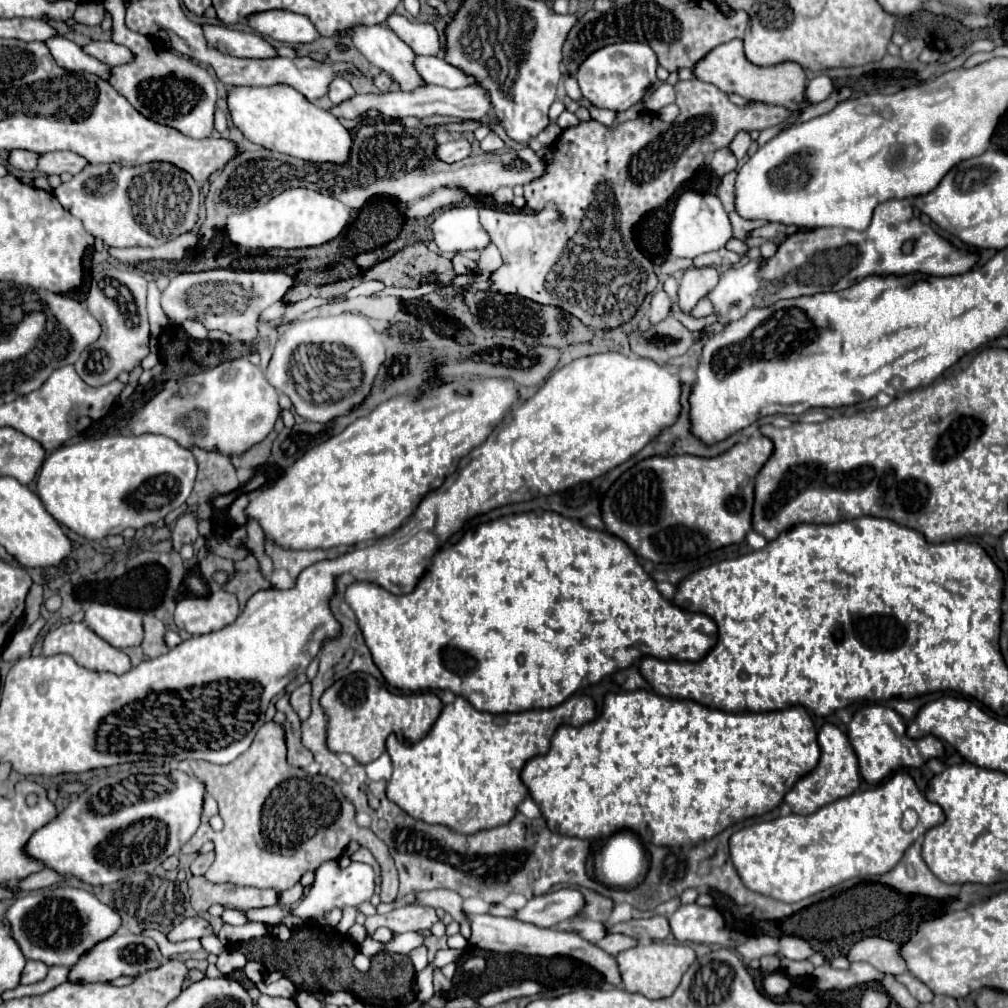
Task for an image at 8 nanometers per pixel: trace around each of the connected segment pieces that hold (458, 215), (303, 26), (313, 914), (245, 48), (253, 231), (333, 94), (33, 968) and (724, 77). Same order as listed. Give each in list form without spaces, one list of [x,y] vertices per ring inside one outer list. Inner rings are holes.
[[[475,206],[445,208],[433,222],[433,242],[441,252],[467,252],[485,250],[491,242],[489,234],[479,222]]]
[[[269,10],[261,14],[251,14],[247,18],[247,24],[261,32],[263,36],[269,36],[279,42],[291,42],[291,44],[305,44],[321,38],[319,30],[313,26],[313,22],[295,12],[287,10]]]
[[[335,860],[323,862],[319,868],[315,868],[315,882],[311,884],[309,892],[301,898],[301,902],[291,908],[295,916],[305,920],[307,924],[321,924],[325,926],[325,916],[333,908],[345,908],[345,906],[359,906],[367,900],[371,900],[375,892],[375,872],[369,864],[363,862],[351,862],[347,868],[341,868]]]
[[[203,24],[209,46],[237,58],[275,58],[277,50],[259,34],[245,34],[227,26]]]
[[[293,188],[287,192],[281,192],[277,198],[269,200],[261,208],[247,210],[243,214],[229,216],[229,222],[225,226],[229,240],[243,248],[307,248],[307,246],[321,246],[345,228],[349,222],[349,208],[341,204],[335,198],[329,198],[325,194],[305,190],[305,188]]]
[[[333,78],[333,82],[329,84],[329,100],[333,102],[333,104],[339,104],[339,102],[343,102],[343,100],[347,100],[349,96],[353,96],[355,94],[355,90],[351,88],[351,84],[345,80],[345,78]]]
[[[27,960],[25,968],[23,968],[23,974],[21,974],[21,984],[33,984],[33,982],[39,982],[47,976],[47,966],[43,962],[35,962],[35,960]]]
[[[731,40],[727,44],[721,44],[713,48],[697,66],[695,66],[695,76],[703,82],[709,82],[717,86],[723,92],[735,92],[743,96],[745,100],[757,100],[765,104],[775,104],[775,106],[785,106],[791,112],[805,110],[809,106],[809,100],[805,96],[807,88],[807,76],[803,68],[795,62],[783,62],[777,66],[755,66],[751,64],[745,54],[743,54],[743,42],[741,40]]]

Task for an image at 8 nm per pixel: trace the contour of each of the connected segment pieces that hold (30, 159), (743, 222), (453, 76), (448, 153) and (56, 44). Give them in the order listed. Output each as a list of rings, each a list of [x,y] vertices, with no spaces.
[[[13,150],[9,156],[9,164],[19,168],[19,170],[35,170],[37,162],[39,162],[37,152],[29,152],[29,150]]]
[[[731,212],[731,214],[729,214],[729,220],[731,220],[731,224],[733,224],[733,236],[735,236],[735,238],[741,238],[741,240],[747,238],[747,232],[749,232],[749,230],[767,224],[765,220],[747,220],[747,218],[739,216],[737,212]]]
[[[417,56],[417,72],[427,84],[439,84],[445,88],[461,88],[475,82],[473,76],[465,74],[457,66],[451,66],[441,56]]]
[[[465,138],[447,142],[447,144],[439,144],[437,150],[435,150],[435,156],[437,156],[441,162],[445,162],[445,164],[459,162],[459,160],[467,158],[469,154],[471,154],[471,144],[469,144]]]
[[[63,36],[51,38],[45,44],[49,46],[55,62],[65,70],[89,72],[89,74],[95,74],[95,76],[99,76],[103,80],[107,80],[111,76],[111,66],[107,66],[101,60],[97,60],[95,56],[83,52],[81,46],[77,46],[75,42],[71,42],[71,40],[63,38]]]

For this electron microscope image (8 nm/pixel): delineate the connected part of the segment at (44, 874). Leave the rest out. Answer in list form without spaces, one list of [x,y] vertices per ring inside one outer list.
[[[45,868],[45,870],[21,880],[21,890],[31,892],[31,890],[39,890],[39,888],[49,888],[49,886],[57,884],[59,880],[63,880],[61,874],[57,874],[53,868]]]

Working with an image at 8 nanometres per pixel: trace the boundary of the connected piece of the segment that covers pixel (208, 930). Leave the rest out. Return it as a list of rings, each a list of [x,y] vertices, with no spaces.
[[[195,916],[195,918],[185,918],[181,924],[177,924],[167,938],[171,942],[181,942],[181,940],[189,940],[189,938],[203,938],[203,936],[213,936],[213,926],[209,920]]]

